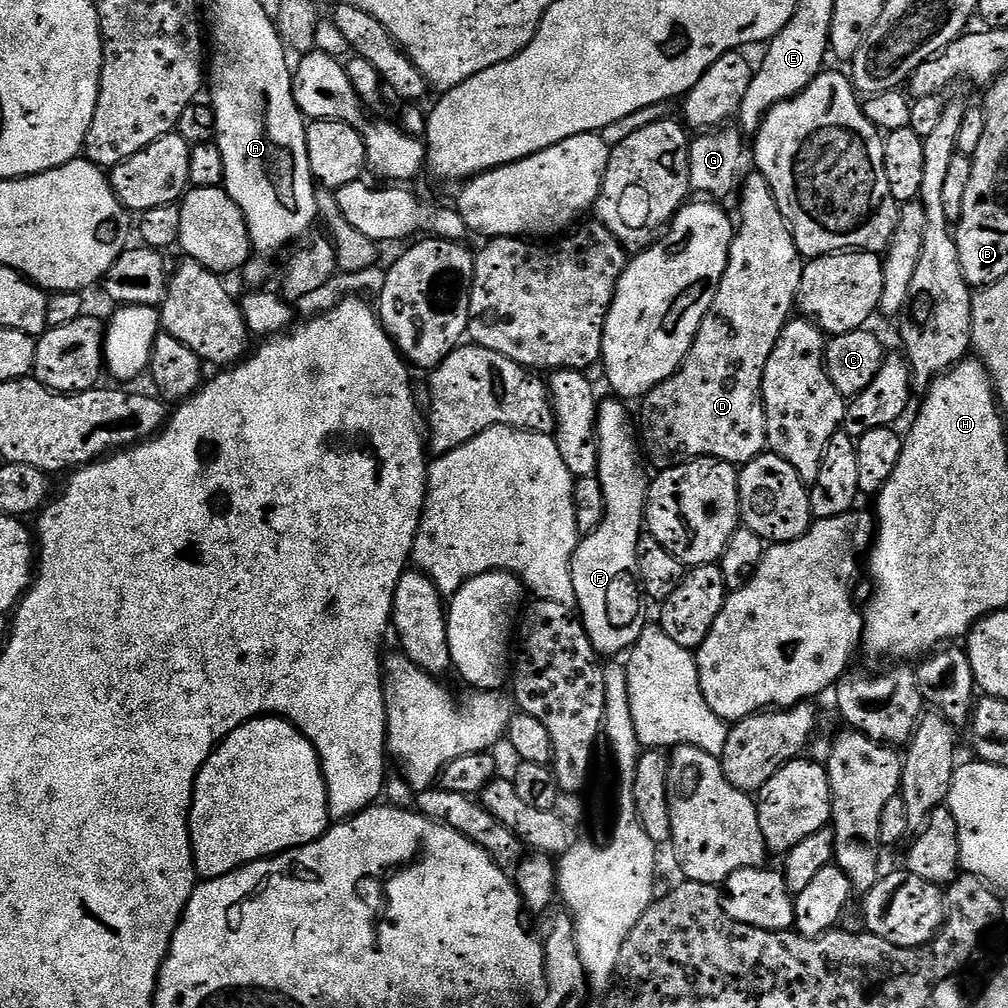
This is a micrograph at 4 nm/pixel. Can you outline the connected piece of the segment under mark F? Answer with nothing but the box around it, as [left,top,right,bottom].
[572,399,650,658]

